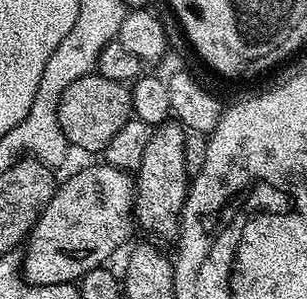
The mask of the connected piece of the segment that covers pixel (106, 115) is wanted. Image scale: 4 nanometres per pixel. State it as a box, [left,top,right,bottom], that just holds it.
[57,72,132,155]

